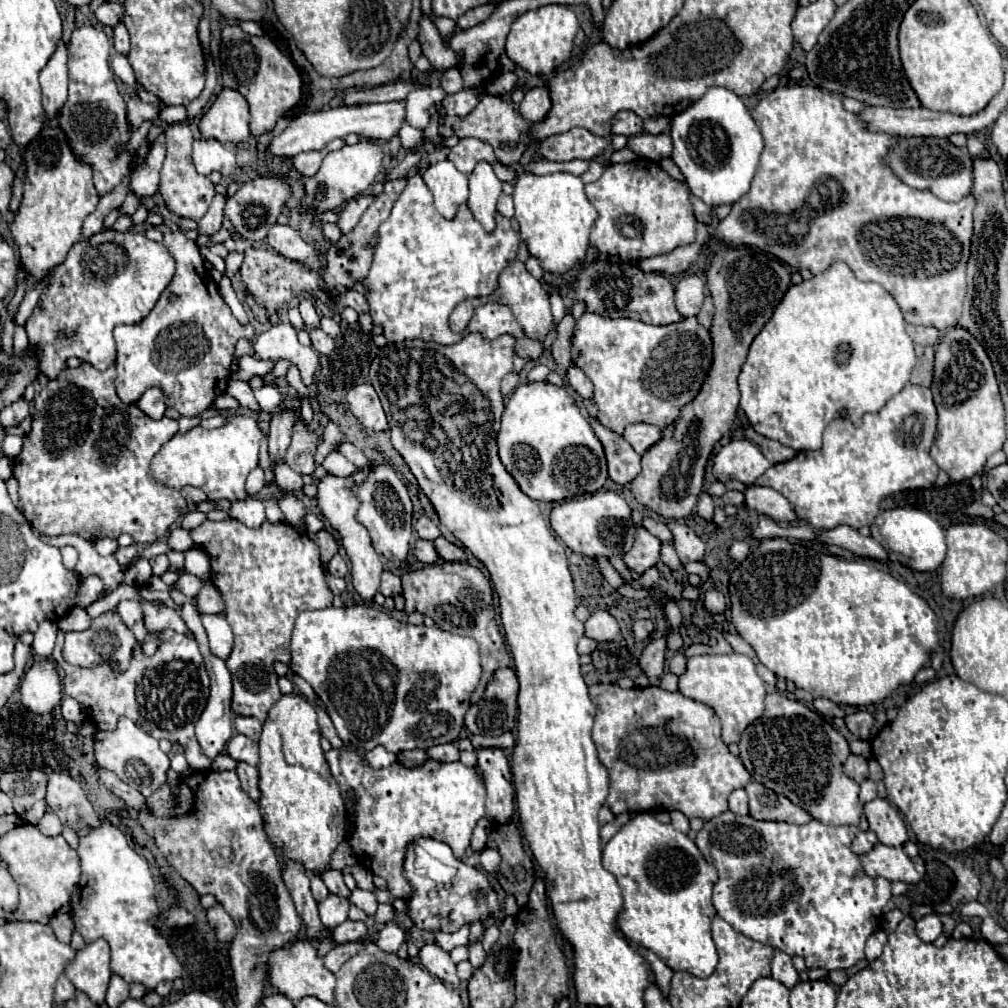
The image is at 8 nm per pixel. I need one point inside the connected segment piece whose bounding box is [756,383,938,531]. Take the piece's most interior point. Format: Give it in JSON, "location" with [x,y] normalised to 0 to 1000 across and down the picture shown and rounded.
{"location":[835,479]}

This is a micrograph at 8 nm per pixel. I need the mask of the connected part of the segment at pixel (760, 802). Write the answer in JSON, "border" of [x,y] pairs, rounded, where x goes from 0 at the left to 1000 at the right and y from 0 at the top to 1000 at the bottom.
{"border":[[[744,775],[740,779],[740,787],[744,793],[744,809],[754,814],[776,814],[798,818],[806,814],[806,809],[796,801],[782,795],[778,789],[770,789],[758,779]]]}

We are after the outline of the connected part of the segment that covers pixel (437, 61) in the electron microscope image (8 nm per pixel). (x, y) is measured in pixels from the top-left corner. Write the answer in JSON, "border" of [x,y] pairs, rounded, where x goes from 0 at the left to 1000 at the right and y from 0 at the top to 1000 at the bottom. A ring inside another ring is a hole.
{"border":[[[419,15],[417,21],[417,35],[415,41],[419,45],[419,55],[427,61],[429,68],[433,70],[442,70],[454,64],[452,53],[448,53],[448,49],[444,49],[437,37],[437,33],[433,31],[431,23]]]}

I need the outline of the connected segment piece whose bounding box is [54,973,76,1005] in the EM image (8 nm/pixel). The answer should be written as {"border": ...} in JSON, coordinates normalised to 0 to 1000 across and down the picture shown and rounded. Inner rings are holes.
{"border":[[[62,965],[60,969],[58,969],[58,975],[56,975],[56,985],[54,985],[54,993],[56,993],[56,997],[58,995],[62,995],[62,993],[65,993],[67,989],[73,989],[73,977],[69,975],[69,971]]]}

